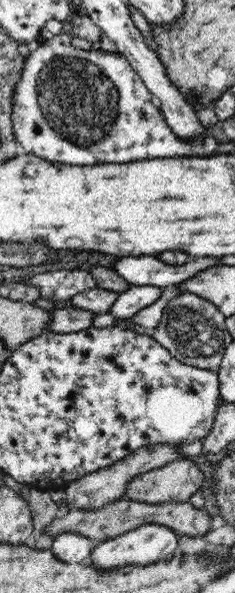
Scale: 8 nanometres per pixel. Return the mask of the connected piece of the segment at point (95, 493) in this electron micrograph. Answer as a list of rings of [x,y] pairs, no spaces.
[[[169,444],[143,446],[135,453],[129,454],[112,466],[84,475],[82,478],[68,483],[63,489],[65,506],[67,506],[69,510],[91,511],[101,509],[107,504],[116,502],[117,500],[123,500],[128,483],[134,477],[161,467],[161,465],[165,465],[165,463],[169,463],[169,461],[175,461],[175,459],[181,458],[181,453],[179,453],[178,450],[179,447],[180,446],[172,446]]]

